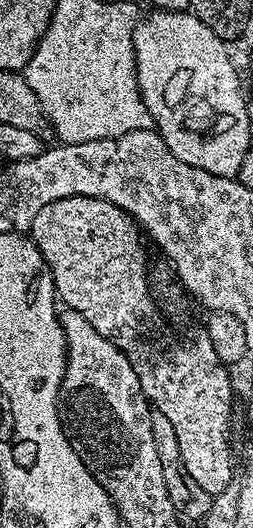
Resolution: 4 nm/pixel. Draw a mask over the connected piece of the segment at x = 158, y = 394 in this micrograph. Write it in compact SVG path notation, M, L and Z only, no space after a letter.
M68 197L67 199L59 199L55 203L47 203L47 207L43 207L43 211L39 211L39 215L35 215L35 223L31 230L31 239L39 247L39 251L53 276L53 288L60 304L65 309L73 309L79 315L83 315L83 319L87 319L87 323L91 323L91 327L95 327L95 331L99 331L99 335L103 335L103 339L115 343L115 347L119 347L119 351L123 351L123 355L127 355L127 363L131 363L131 367L135 367L135 375L139 375L139 387L150 406L156 412L167 415L167 420L175 430L175 439L179 439L179 455L183 459L183 467L187 467L187 472L195 478L195 483L199 483L199 487L203 487L203 491L207 491L214 497L227 491L227 487L234 484L235 481L233 453L229 450L229 420L233 417L233 381L229 378L230 370L221 364L219 355L215 355L215 347L211 347L211 339L201 335L198 336L197 345L193 341L184 345L173 334L173 329L169 326L172 324L163 316L149 284L150 266L145 265L145 249L141 246L141 237L143 241L142 230L128 213L115 207L115 203L107 203L103 199L95 199L94 197Z

